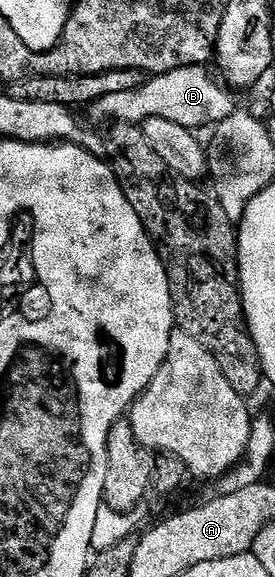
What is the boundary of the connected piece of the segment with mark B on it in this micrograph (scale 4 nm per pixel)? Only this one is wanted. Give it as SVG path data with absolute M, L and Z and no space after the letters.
M188 66L154 74L146 77L145 83L139 88L131 88L131 92L103 96L88 107L87 113L93 118L109 118L110 123L143 124L152 118L171 120L171 124L183 124L183 128L200 131L200 126L205 126L208 122L216 124L227 120L238 109L237 102L233 99L234 91L218 81L214 71L210 70L205 66Z

